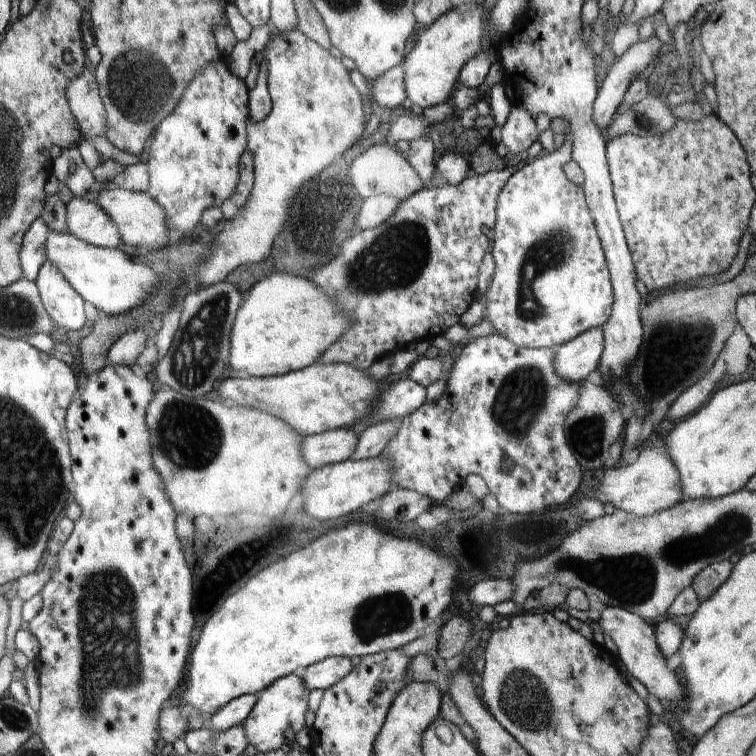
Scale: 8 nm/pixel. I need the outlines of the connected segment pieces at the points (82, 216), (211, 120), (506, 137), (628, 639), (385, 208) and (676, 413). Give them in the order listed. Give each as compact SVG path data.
M73 197L66 204L66 218L70 234L87 243L109 249L122 244L116 223L94 201Z
M226 57L216 59L200 69L188 83L174 112L163 118L152 131L150 151L148 154L149 189L152 199L164 209L169 232L173 236L182 236L194 230L201 222L203 212L210 207L221 208L236 186L240 184L240 156L248 148L247 121L250 118L248 93L244 79L232 74L228 68Z
M516 103L502 128L496 132L497 142L502 142L512 154L528 150L538 136L536 118Z
M606 607L602 611L601 618L596 623L601 632L605 632L612 638L618 649L616 657L621 668L626 668L628 674L635 676L650 694L654 694L659 700L669 700L679 703L685 698L679 672L668 667L668 660L660 650L656 642L655 629L652 623L640 618L628 609Z
M381 194L363 200L361 211L357 216L360 231L373 229L387 221L397 209L400 200L396 197Z
M706 377L693 384L684 394L676 400L676 404L668 410L666 420L682 420L695 413L708 400L712 388L718 383L712 384Z

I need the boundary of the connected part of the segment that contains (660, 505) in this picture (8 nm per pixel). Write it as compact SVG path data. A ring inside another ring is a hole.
M646 447L639 453L638 460L626 467L615 466L606 472L600 488L604 502L639 517L647 517L672 508L684 500L681 478L668 452L656 453Z

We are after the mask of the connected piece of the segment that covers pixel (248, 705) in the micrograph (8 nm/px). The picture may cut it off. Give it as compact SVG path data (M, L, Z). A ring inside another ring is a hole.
M240 695L219 708L211 717L212 731L224 732L236 725L242 725L250 716L256 704L257 695Z

